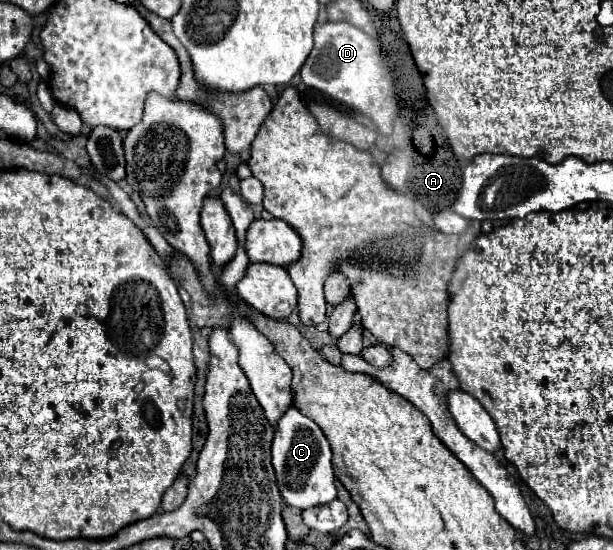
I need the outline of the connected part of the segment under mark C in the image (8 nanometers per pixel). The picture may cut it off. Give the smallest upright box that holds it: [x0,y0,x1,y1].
[273,408,337,506]

